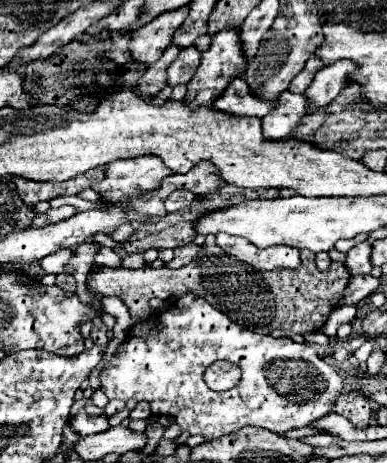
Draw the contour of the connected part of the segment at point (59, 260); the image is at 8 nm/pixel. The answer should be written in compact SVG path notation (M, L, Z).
M54 252L40 260L40 266L46 274L60 274L64 272L64 264L74 256L74 252Z

